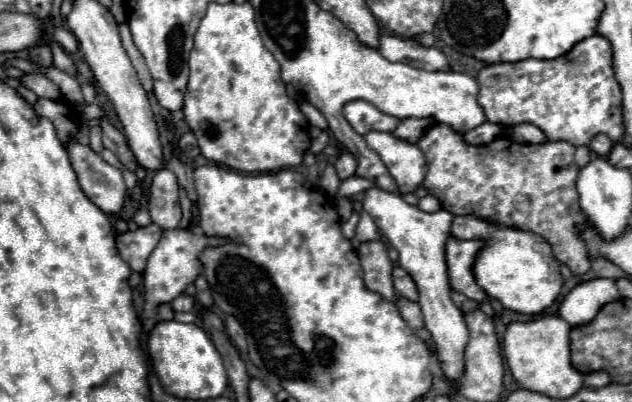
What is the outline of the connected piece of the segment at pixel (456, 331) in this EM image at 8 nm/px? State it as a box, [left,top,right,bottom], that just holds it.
[363,188,469,380]

